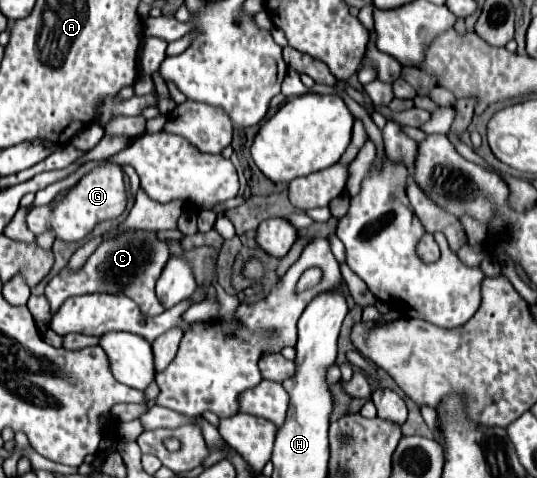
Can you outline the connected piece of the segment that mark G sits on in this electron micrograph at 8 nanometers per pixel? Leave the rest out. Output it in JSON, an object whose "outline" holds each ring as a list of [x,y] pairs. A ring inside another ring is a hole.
{"outline":[[[104,161],[90,169],[62,199],[54,199],[48,205],[32,207],[26,215],[26,225],[34,235],[42,235],[46,231],[52,231],[56,239],[64,243],[82,241],[88,237],[100,221],[116,219],[126,209],[126,185],[124,185],[124,169],[116,163]]]}

